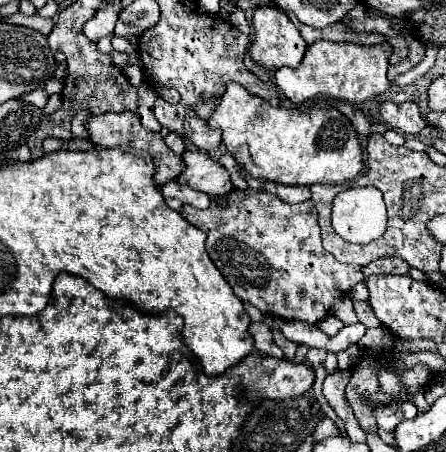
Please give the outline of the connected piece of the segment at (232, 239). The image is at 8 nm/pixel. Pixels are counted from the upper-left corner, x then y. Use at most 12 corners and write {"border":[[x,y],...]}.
{"border":[[232,190],[180,214],[242,302],[316,324],[364,280],[310,200]]}

